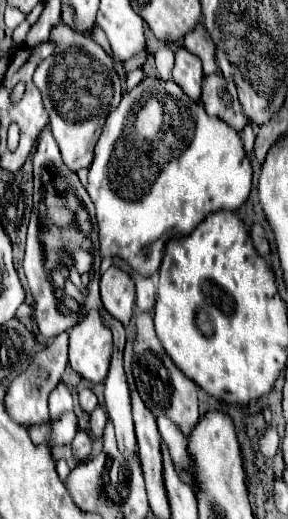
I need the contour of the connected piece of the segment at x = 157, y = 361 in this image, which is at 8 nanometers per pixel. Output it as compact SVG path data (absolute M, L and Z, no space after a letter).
M150 313L136 315L132 375L134 375L134 381L146 381L148 409L154 415L166 415L184 435L188 435L192 431L192 427L198 423L198 387L182 375L182 371L172 363L170 355L160 345Z

